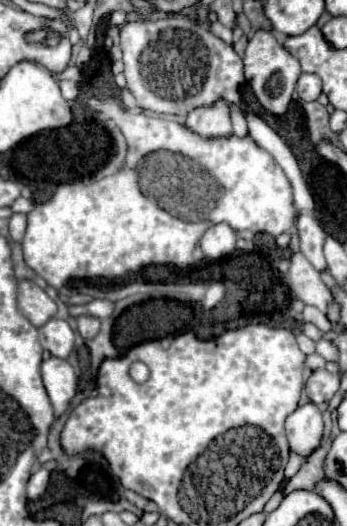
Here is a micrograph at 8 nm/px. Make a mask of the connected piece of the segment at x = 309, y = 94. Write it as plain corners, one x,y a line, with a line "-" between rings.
301,74
297,82
297,94
303,102
313,102
321,94
321,78
315,74

